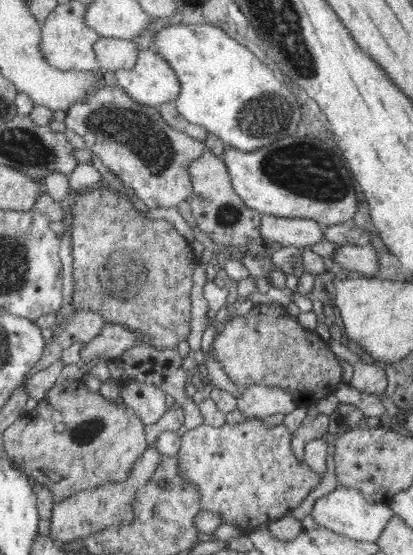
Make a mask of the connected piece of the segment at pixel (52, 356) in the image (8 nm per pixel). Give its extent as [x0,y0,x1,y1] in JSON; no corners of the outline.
[28,311,104,376]

